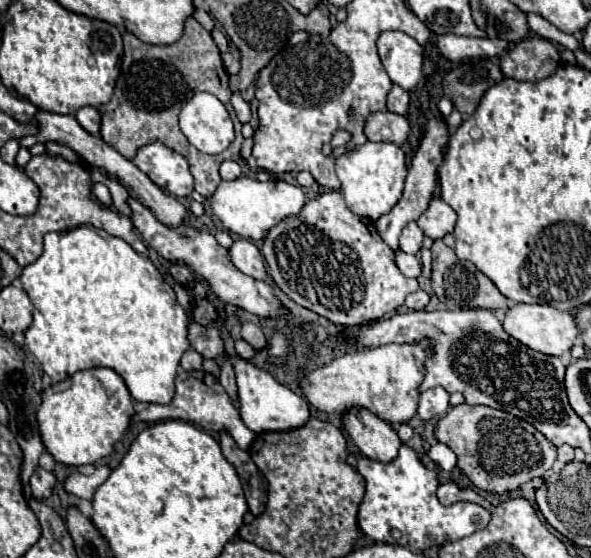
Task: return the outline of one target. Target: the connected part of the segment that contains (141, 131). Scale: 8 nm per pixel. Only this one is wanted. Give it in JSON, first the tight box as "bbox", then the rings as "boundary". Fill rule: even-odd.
{"bbox":[100,18,242,198],"boundary":[[[194,18],[186,22],[184,36],[170,46],[154,46],[138,40],[134,34],[124,32],[124,56],[122,56],[122,72],[116,82],[112,100],[104,106],[100,106],[102,114],[102,128],[100,136],[104,142],[108,142],[112,148],[116,148],[124,158],[132,158],[134,152],[152,142],[160,140],[166,146],[172,146],[172,150],[180,150],[190,162],[190,170],[194,176],[194,190],[202,196],[210,198],[216,190],[216,186],[222,182],[218,168],[224,160],[240,160],[240,144],[242,144],[242,124],[238,122],[234,108],[230,104],[230,88],[228,88],[228,72],[222,66],[220,50],[212,40],[212,34],[204,30]],[[196,92],[210,92],[214,94],[230,112],[230,118],[234,122],[236,140],[224,154],[208,156],[196,150],[188,138],[182,134],[178,126],[178,114],[182,106],[196,94]]]}

